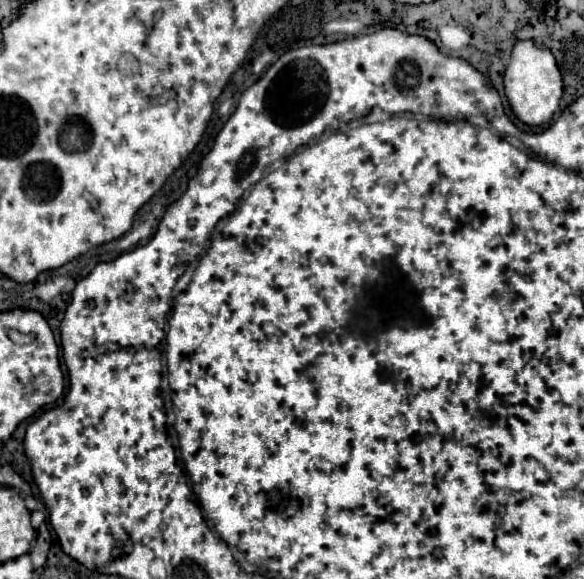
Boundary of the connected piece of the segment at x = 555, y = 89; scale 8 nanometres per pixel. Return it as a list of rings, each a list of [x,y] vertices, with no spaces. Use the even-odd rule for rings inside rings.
[[[519,40],[511,52],[509,66],[505,68],[505,94],[509,98],[511,110],[521,122],[529,126],[545,124],[559,108],[559,100],[563,94],[561,72],[551,50],[539,46],[533,40]]]

